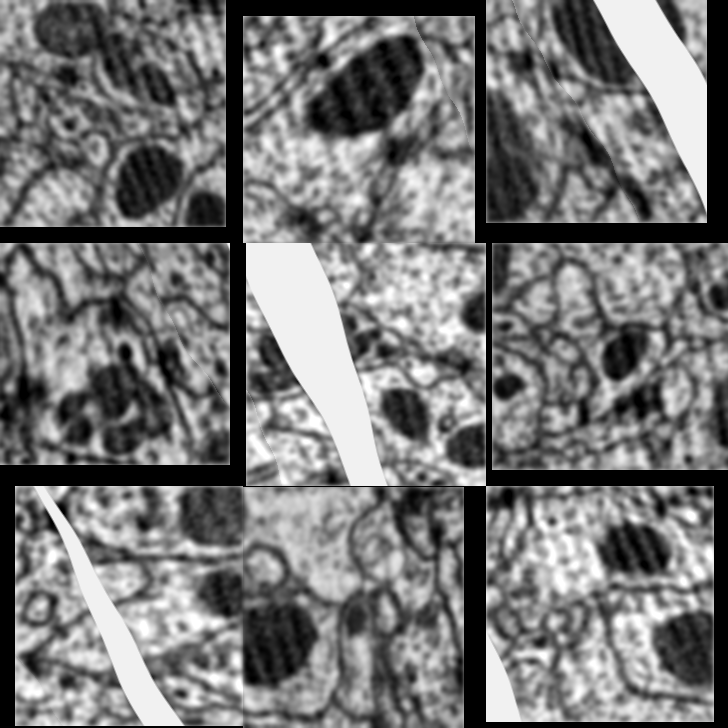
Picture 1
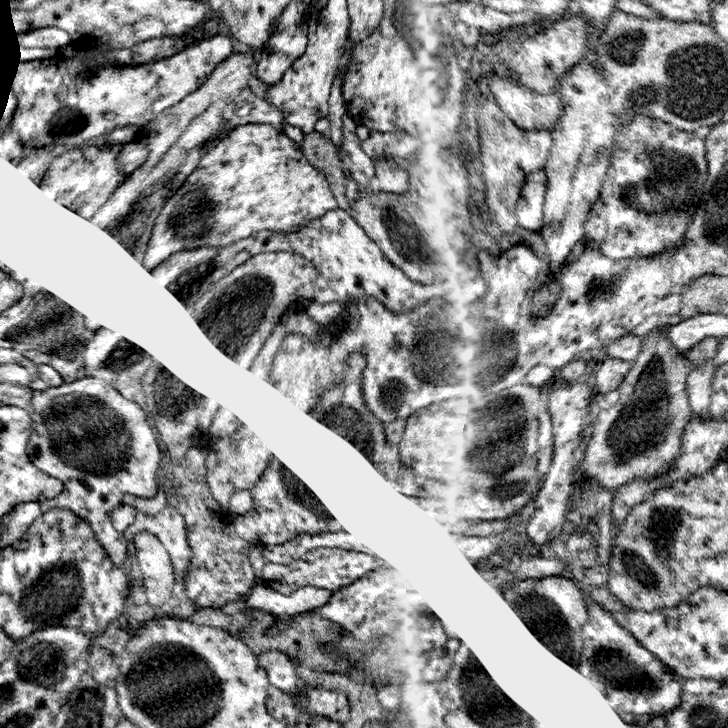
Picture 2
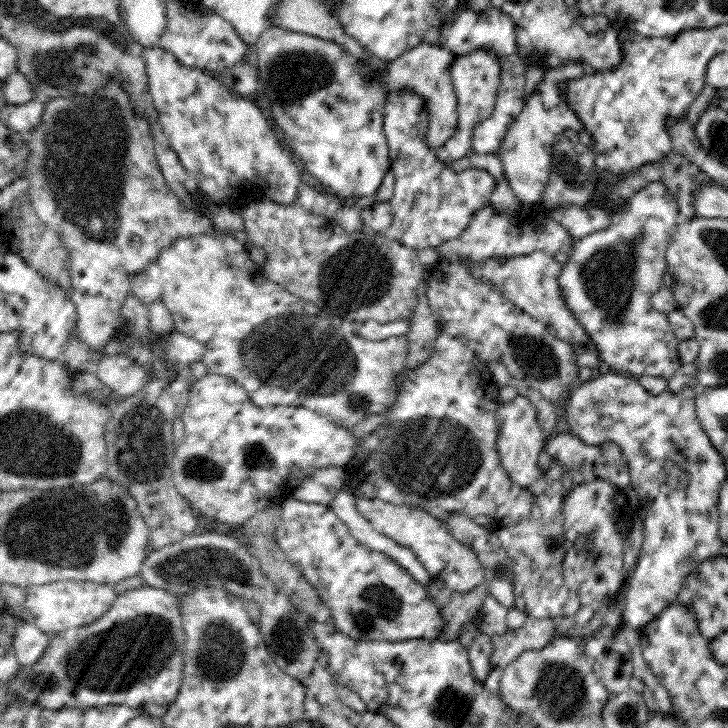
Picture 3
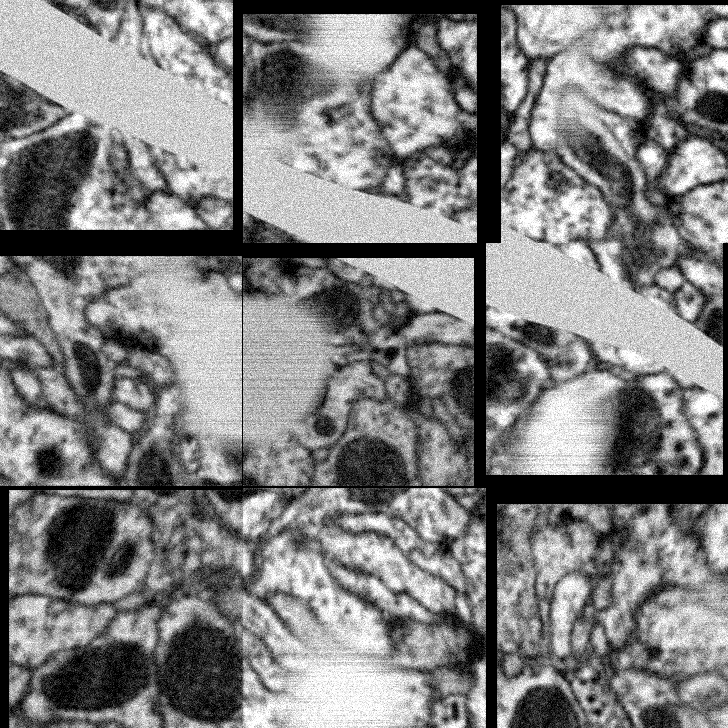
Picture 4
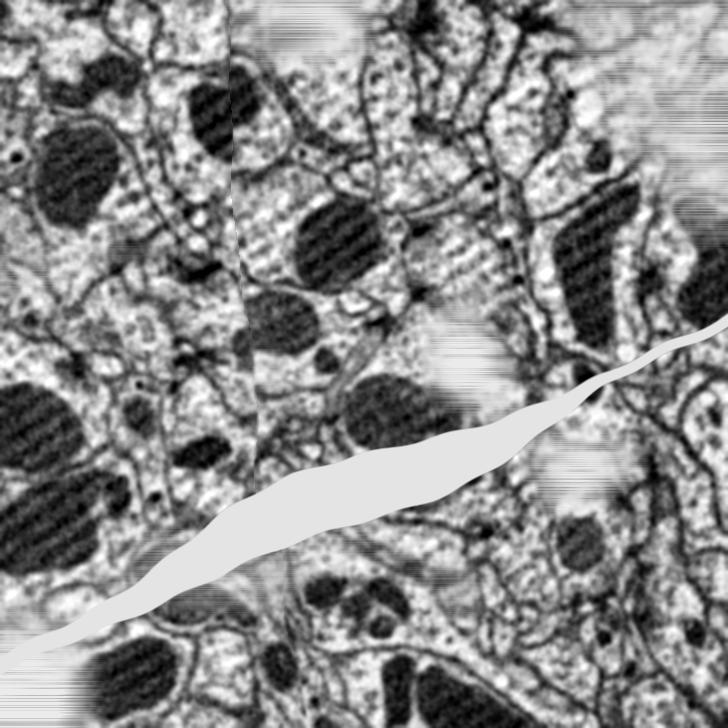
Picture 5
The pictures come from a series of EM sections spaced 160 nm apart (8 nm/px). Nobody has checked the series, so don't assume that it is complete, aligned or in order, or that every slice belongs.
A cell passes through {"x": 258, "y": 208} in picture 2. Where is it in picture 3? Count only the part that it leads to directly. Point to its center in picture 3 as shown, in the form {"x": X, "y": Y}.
{"x": 489, "y": 235}

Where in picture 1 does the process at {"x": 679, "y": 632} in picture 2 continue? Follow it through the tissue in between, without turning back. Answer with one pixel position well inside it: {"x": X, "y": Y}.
{"x": 423, "y": 372}

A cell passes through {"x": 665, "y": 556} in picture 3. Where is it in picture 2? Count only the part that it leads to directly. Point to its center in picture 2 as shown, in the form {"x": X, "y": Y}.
{"x": 93, "y": 440}

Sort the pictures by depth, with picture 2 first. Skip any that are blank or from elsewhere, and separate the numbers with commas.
2, 4, 3, 5, 1

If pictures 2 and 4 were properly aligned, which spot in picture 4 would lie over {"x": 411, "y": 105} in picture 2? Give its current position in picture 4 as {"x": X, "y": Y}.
{"x": 326, "y": 163}

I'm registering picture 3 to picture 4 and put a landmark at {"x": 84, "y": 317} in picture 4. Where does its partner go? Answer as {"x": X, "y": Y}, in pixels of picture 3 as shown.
{"x": 107, "y": 289}

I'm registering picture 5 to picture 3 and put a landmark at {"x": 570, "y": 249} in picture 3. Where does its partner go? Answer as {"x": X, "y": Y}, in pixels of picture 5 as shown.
{"x": 552, "y": 219}

